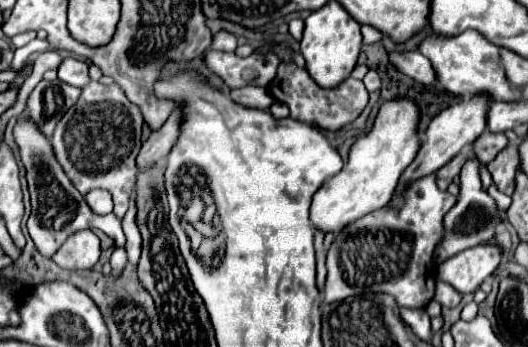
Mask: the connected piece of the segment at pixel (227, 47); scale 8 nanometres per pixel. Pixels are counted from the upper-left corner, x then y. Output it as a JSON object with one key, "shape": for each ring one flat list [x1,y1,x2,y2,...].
{"shape":[[218,30,212,36,212,44,210,44,210,48,222,50,222,52,234,52,236,46,238,46,238,38,228,30]]}

